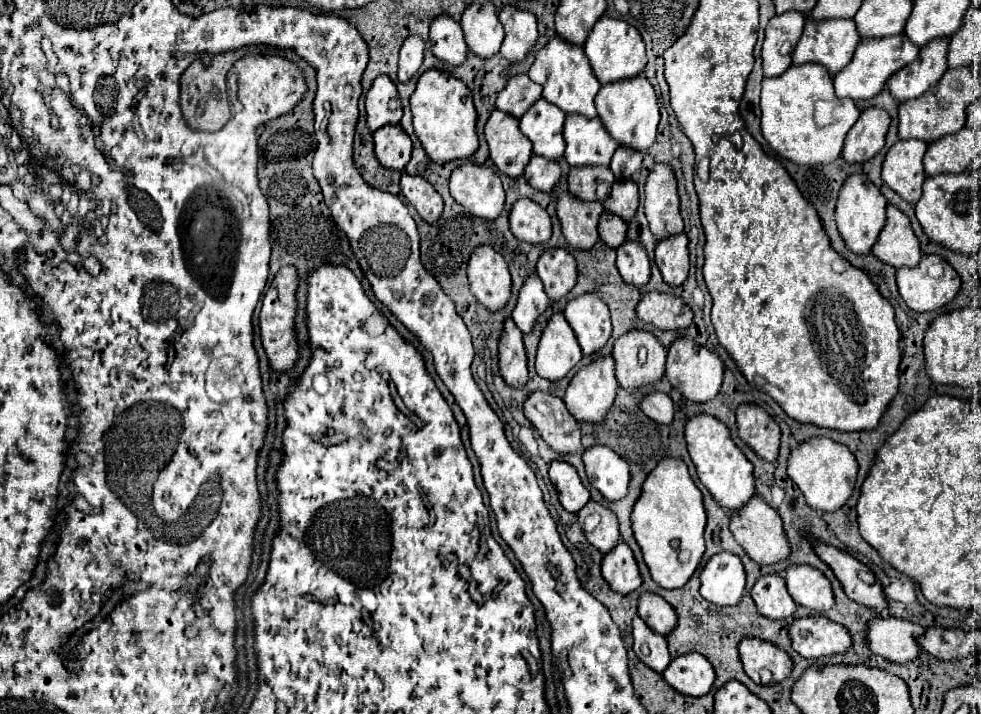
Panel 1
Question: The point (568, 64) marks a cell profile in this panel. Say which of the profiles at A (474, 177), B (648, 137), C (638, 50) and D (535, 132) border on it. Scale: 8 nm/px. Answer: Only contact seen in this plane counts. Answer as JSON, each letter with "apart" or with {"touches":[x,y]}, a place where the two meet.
{"A":"apart","B":{"touches":[594,102]},"C":{"touches":[590,66]},"D":{"touches":[555,105]}}

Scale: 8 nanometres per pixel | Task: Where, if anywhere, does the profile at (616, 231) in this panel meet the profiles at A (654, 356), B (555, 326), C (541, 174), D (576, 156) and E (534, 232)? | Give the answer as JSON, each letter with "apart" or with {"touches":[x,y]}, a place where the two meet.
{"A":"apart","B":"apart","C":"apart","D":"apart","E":"apart"}

